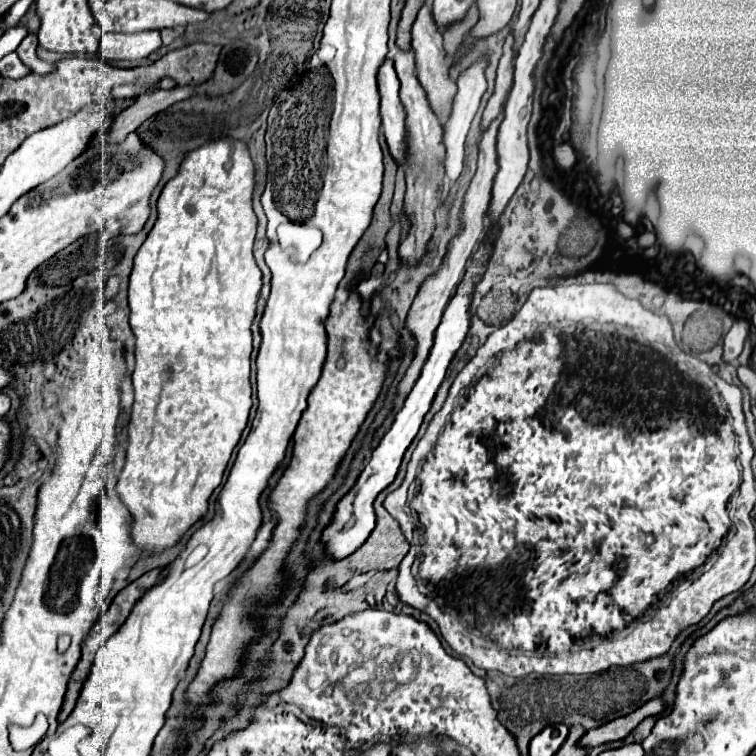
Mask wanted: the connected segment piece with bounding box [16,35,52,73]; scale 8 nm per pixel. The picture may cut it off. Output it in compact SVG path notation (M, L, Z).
M28 35L16 49L18 57L22 59L22 63L26 67L30 67L32 71L36 73L50 73L52 71L52 65L48 63L42 63L38 57L36 57L36 47L38 47L38 41L36 41L36 35Z

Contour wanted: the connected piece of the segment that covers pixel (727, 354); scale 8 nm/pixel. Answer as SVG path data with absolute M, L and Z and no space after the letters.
M736 321L724 337L724 361L732 363L738 359L738 355L742 353L746 337L748 337L748 323Z

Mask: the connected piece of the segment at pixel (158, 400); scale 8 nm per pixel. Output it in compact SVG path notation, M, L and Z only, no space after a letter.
M214 139L212 143L204 143L204 147L198 147L196 151L190 151L184 155L184 163L178 167L178 175L172 177L158 197L156 209L158 219L148 233L146 241L142 243L140 251L134 257L134 269L130 275L130 325L136 333L136 369L132 375L134 383L134 405L132 405L132 419L128 425L128 437L130 445L126 451L126 465L120 473L116 491L122 499L122 503L128 507L128 511L134 517L132 523L132 537L138 547L142 547L146 553L160 553L172 545L184 535L188 527L192 527L198 519L204 517L208 511L208 499L212 491L220 485L222 473L230 461L230 455L234 447L240 441L240 435L248 423L248 415L252 409L252 385L250 385L250 355L252 355L252 321L256 317L256 303L262 287L262 271L256 265L252 247L254 247L254 235L256 235L256 213L252 209L252 193L256 183L256 171L252 157L248 155L248 147L240 143L238 139Z

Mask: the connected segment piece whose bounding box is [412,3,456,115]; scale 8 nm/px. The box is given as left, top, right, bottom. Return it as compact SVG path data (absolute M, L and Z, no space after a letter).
M424 3L422 9L418 11L416 23L412 27L412 47L414 47L414 55L416 55L416 73L418 73L418 81L420 85L426 89L428 101L432 105L432 111L436 115L444 115L450 113L452 107L452 99L456 95L456 83L448 79L448 63L444 63L444 49L442 49L442 33L436 31L436 23L432 23L432 11L430 11L430 3Z

